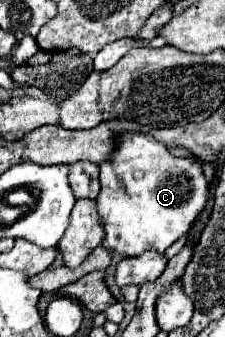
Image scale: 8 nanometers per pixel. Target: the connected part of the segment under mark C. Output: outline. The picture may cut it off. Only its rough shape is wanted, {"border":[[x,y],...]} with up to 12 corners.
{"border":[[127,132],[101,164],[103,246],[163,254],[205,210],[199,160]]}

